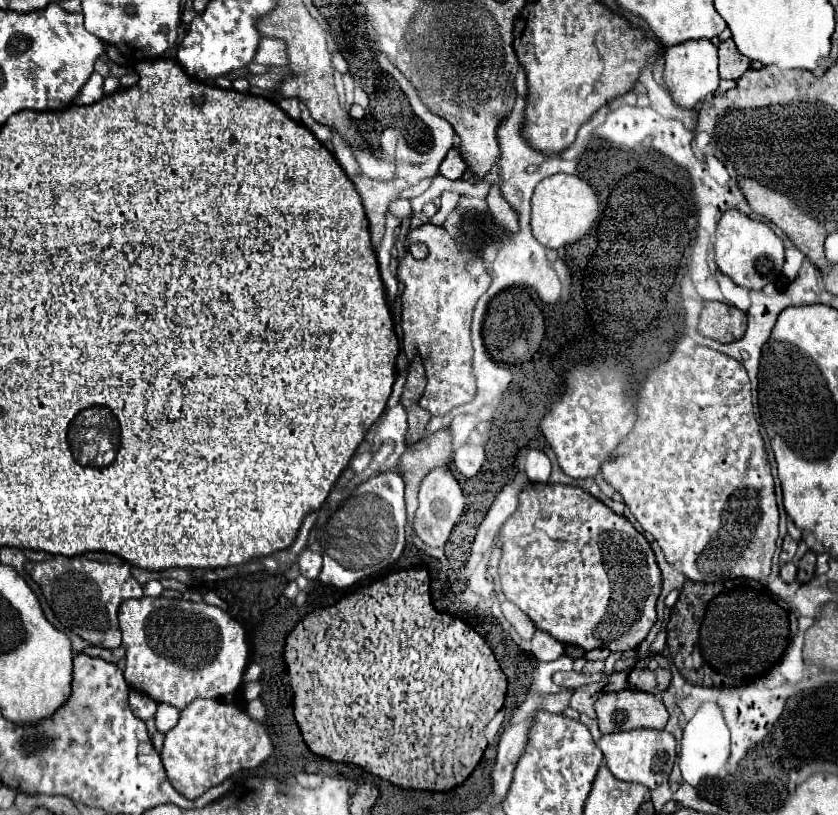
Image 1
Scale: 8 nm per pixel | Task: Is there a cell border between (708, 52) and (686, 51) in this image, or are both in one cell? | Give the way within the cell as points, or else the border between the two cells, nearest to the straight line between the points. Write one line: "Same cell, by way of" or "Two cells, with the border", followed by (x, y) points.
Same cell, by way of (697, 55)

